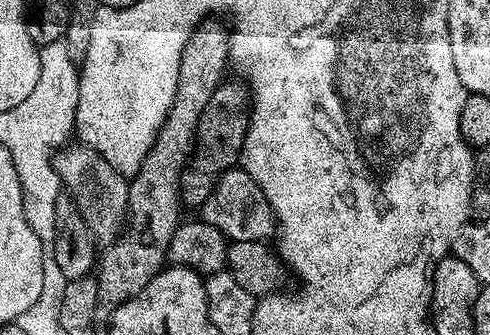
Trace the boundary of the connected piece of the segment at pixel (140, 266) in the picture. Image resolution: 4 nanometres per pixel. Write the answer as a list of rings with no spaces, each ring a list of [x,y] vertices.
[[[209,18],[192,31],[192,36],[184,44],[184,50],[180,55],[180,72],[176,75],[174,102],[168,106],[166,118],[160,122],[160,129],[150,150],[141,159],[140,169],[131,177],[128,185],[126,223],[118,239],[107,245],[98,256],[98,267],[95,269],[94,275],[101,305],[119,306],[126,303],[130,298],[137,296],[156,277],[156,273],[165,267],[170,238],[174,238],[174,230],[182,223],[180,176],[184,173],[184,167],[191,160],[196,146],[196,131],[200,121],[200,112],[206,110],[206,102],[210,102],[210,94],[214,94],[216,87],[225,79],[224,66],[226,68],[230,62],[228,59],[228,33],[229,29],[219,19]]]

